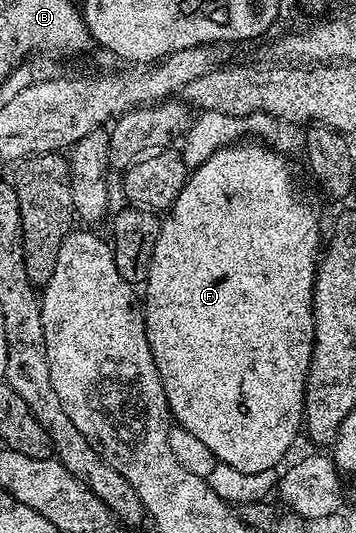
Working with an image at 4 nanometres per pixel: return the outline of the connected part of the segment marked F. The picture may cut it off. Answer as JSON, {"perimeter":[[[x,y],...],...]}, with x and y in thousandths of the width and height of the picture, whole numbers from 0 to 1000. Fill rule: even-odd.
{"perimeter":[[[685,263],[671,270],[626,274],[612,285],[601,285],[601,293],[590,293],[590,300],[579,300],[579,308],[567,308],[556,317],[537,321],[528,328],[528,341],[511,353],[511,360],[489,375],[489,383],[458,403],[449,420],[449,441],[433,458],[433,480],[416,495],[416,527],[402,538],[407,559],[399,559],[399,587],[404,593],[404,621],[416,632],[421,645],[421,660],[433,668],[433,683],[449,700],[449,711],[461,722],[466,735],[466,750],[472,752],[472,767],[480,782],[511,801],[522,803],[522,811],[545,811],[545,818],[556,818],[556,826],[567,826],[567,833],[579,833],[579,841],[590,841],[590,848],[601,848],[610,869],[629,869],[654,874],[669,886],[719,887],[739,886],[747,880],[778,880],[798,859],[798,850],[820,837],[820,827],[840,816],[848,807],[854,790],[854,722],[865,711],[865,692],[876,681],[876,649],[882,638],[882,593],[876,591],[876,550],[882,548],[882,533],[888,531],[888,501],[893,486],[904,477],[904,447],[899,454],[899,409],[888,403],[888,394],[862,379],[860,373],[843,371],[843,364],[831,358],[831,341],[820,336],[820,319],[809,313],[812,298],[801,291],[781,289],[761,281],[756,274],[722,270],[708,263]]]}

